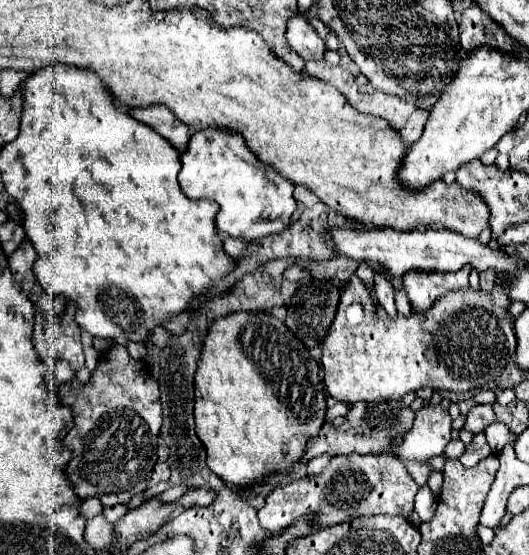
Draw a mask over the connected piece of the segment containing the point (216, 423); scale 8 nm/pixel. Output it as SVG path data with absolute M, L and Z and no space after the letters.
M237 312L237 314L229 314L225 318L215 320L215 324L209 328L209 334L205 338L203 350L201 350L201 360L199 360L199 368L195 374L195 428L197 428L197 436L205 446L207 452L207 466L227 484L235 486L235 488L251 488L253 484L257 484L259 480L265 480L267 476L275 476L275 474L283 474L289 472L307 452L307 442L311 436L317 436L321 426L325 424L325 412L327 412L327 388L323 382L323 370L321 364L313 360L309 348L275 316L267 314L267 312Z

